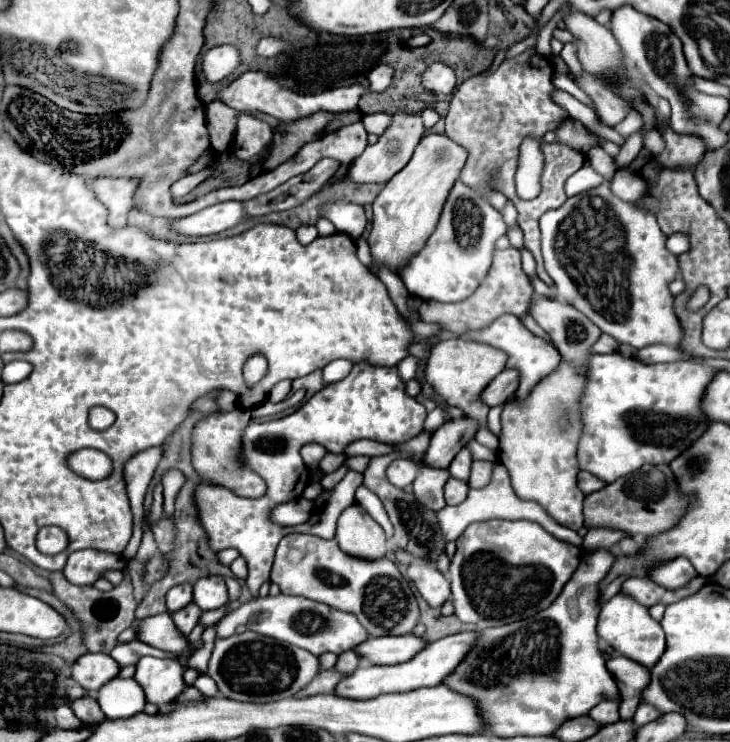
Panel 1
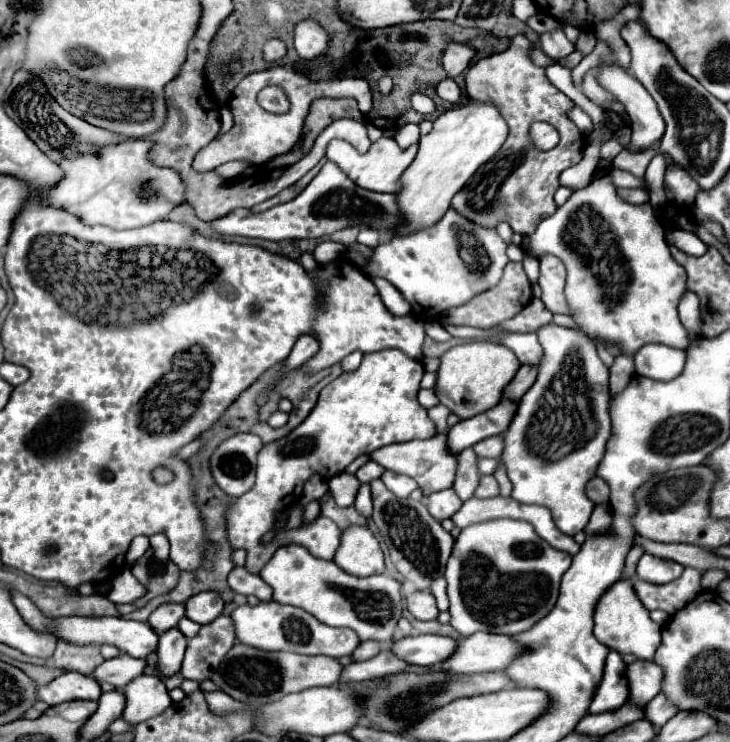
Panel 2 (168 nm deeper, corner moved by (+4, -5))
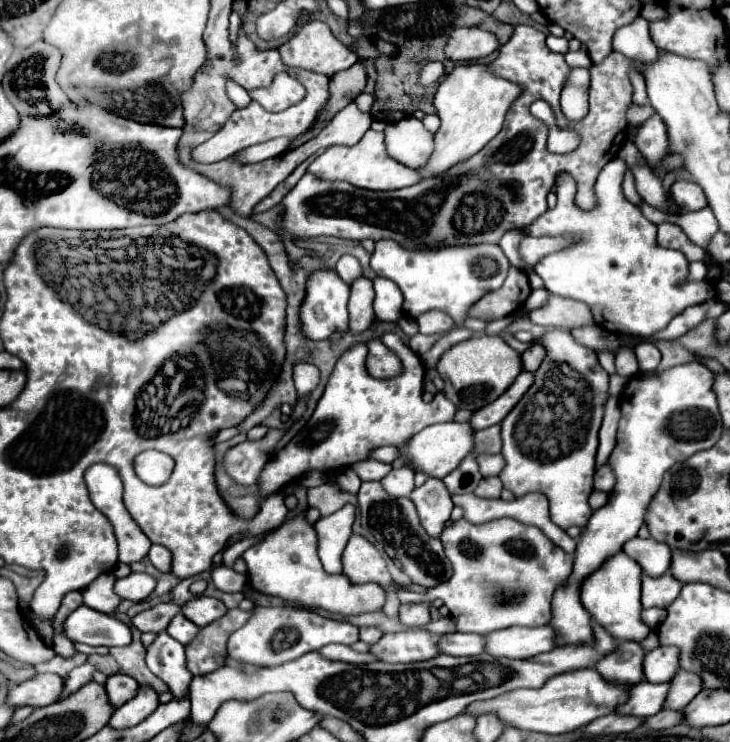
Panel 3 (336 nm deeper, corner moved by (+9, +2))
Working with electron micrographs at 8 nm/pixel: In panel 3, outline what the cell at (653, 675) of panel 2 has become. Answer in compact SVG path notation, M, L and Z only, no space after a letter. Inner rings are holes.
M656 647L644 657L644 679L648 683L668 683L678 671L678 649Z

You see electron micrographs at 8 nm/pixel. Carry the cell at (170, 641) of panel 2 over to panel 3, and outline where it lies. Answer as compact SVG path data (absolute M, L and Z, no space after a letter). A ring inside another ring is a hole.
M166 631L158 635L148 647L146 665L170 687L174 697L188 693L192 675L184 661L184 645L180 641L174 641L174 637L170 637Z

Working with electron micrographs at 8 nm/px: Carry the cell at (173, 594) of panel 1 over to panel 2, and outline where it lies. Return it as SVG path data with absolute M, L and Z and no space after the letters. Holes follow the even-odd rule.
M163 604L159 606L147 620L151 628L155 628L157 634L167 632L177 626L177 622L185 616L185 606L183 604Z

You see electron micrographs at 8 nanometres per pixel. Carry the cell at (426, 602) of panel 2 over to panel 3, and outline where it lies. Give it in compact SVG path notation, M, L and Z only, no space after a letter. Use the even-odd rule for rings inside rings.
M404 603L400 607L400 623L408 627L420 627L430 621L430 605L428 603Z

